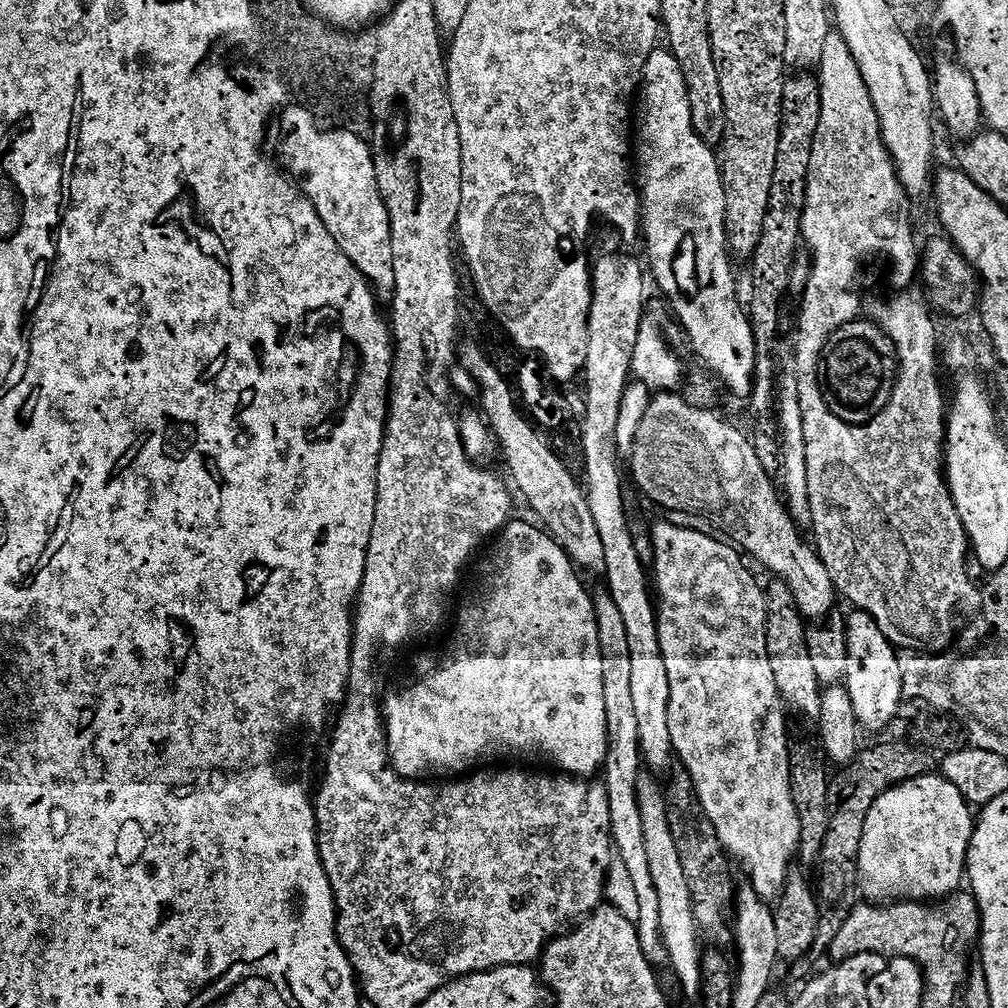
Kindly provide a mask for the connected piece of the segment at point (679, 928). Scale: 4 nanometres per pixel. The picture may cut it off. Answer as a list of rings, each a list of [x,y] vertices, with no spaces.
[[[652,774],[641,775],[638,798],[642,810],[642,830],[646,834],[646,856],[650,858],[650,874],[654,878],[654,888],[658,890],[660,906],[660,930],[664,938],[664,948],[668,951],[670,968],[676,971],[684,992],[694,998],[700,996],[700,948],[701,933],[694,918],[694,902],[690,898],[690,886],[682,870],[682,858],[678,854],[676,833],[672,830],[670,804],[656,785]]]

